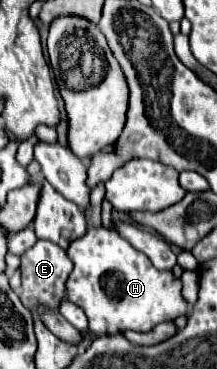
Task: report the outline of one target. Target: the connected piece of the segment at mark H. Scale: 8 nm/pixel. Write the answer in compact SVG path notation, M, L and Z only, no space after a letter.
M90 227L84 237L76 239L68 247L68 257L74 263L72 273L66 281L66 299L80 305L88 317L88 331L94 335L114 335L126 329L150 331L162 321L174 321L180 315L188 315L188 303L182 297L182 281L172 273L172 269L156 269L144 253L136 251L126 239L106 227Z

